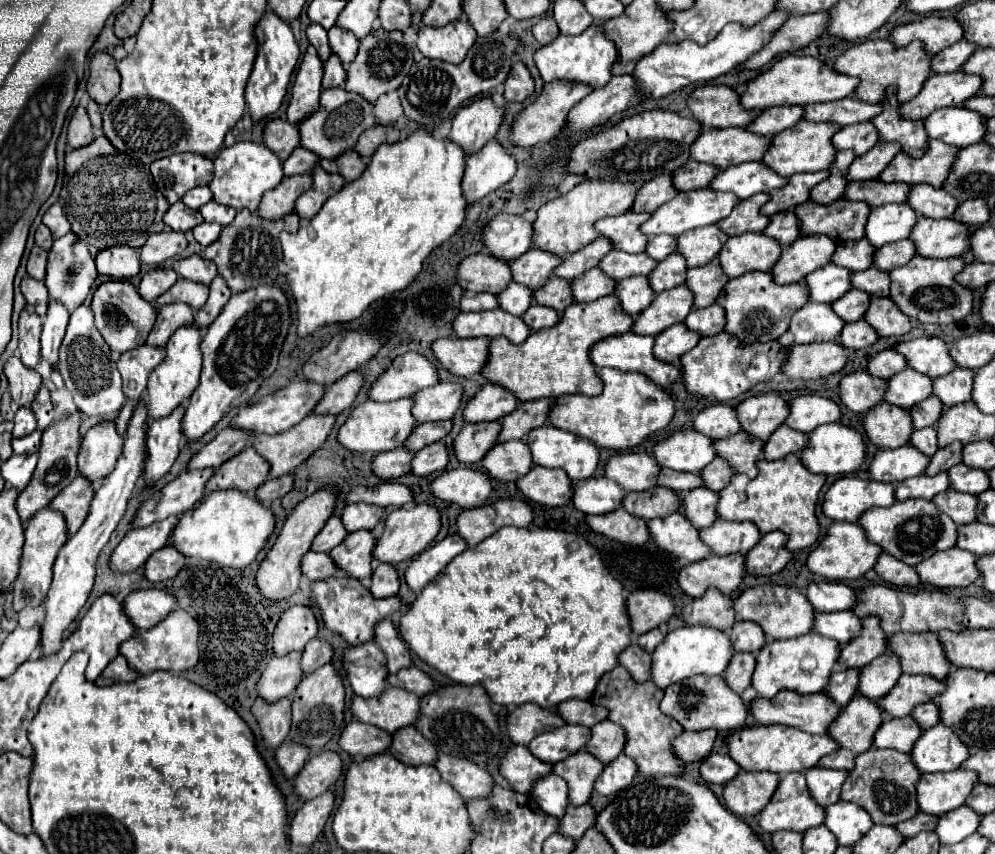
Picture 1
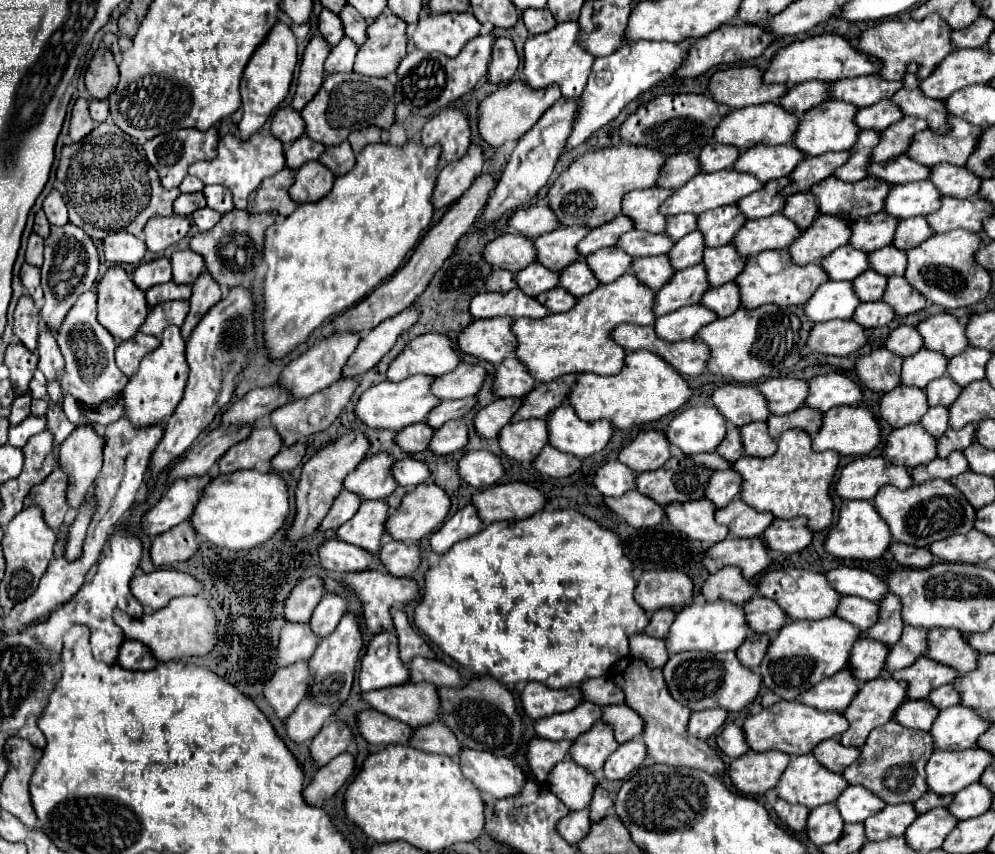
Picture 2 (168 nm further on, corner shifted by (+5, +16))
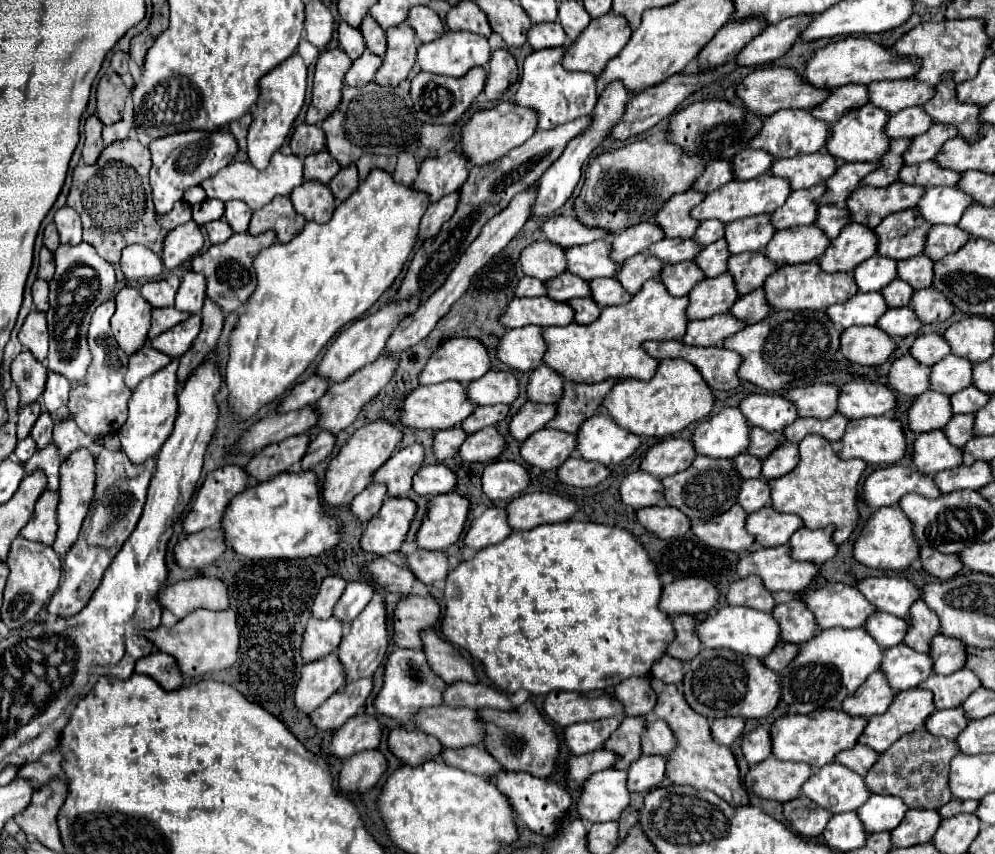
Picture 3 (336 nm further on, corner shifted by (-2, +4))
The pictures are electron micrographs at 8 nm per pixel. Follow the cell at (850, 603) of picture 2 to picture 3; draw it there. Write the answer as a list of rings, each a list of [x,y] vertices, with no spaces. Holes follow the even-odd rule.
[[[875,612],[875,616],[871,616],[871,620],[867,620],[865,626],[881,648],[893,648],[903,642],[909,622],[887,612]]]

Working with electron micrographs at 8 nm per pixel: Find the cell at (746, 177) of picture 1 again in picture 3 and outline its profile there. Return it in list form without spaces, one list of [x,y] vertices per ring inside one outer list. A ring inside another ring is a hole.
[[[827,150],[813,152],[811,156],[795,156],[787,160],[775,160],[773,174],[787,178],[791,182],[793,190],[799,188],[811,188],[817,184],[823,184],[827,178],[835,174],[839,166],[839,160],[831,156]]]

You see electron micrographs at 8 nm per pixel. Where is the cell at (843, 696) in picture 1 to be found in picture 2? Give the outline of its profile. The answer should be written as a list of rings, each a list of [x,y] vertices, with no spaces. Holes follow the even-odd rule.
[[[856,640],[848,658],[848,668],[852,676],[856,676],[858,682],[878,678],[884,666],[886,652],[888,652],[888,646],[876,640]]]

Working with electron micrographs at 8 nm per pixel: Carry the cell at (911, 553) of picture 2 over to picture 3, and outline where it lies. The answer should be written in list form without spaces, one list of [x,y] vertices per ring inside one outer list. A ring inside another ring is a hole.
[[[921,548],[921,562],[929,574],[941,580],[949,580],[963,570],[959,554],[941,554],[933,548]]]

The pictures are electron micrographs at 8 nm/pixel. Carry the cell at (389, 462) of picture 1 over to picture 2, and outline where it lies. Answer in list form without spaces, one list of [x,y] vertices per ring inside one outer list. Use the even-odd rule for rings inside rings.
[[[420,422],[420,424],[410,424],[408,428],[402,428],[402,430],[396,434],[394,442],[398,444],[398,448],[400,448],[402,452],[416,454],[416,452],[426,450],[428,440],[432,438],[432,432],[434,432],[434,430],[432,430],[430,426],[426,426],[424,422]]]

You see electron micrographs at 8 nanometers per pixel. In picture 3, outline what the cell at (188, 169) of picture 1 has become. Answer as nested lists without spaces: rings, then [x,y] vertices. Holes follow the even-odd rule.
[[[187,130],[187,132],[155,138],[151,140],[149,148],[153,156],[153,166],[149,172],[153,204],[155,204],[155,212],[163,216],[173,208],[177,200],[183,198],[183,192],[189,186],[201,184],[203,180],[215,176],[221,168],[233,162],[237,154],[237,140],[229,130],[215,130],[215,132]]]

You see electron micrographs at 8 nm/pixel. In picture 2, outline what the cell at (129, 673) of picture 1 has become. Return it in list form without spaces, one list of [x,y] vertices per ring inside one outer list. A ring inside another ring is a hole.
[[[124,640],[124,644],[118,650],[116,664],[126,670],[152,670],[156,666],[156,660],[150,654],[150,650],[140,642]]]

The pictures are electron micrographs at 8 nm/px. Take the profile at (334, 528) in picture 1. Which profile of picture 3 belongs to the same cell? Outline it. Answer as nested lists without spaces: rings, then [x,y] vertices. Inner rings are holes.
[[[371,484],[361,494],[355,496],[355,500],[351,502],[351,510],[365,524],[379,512],[385,496],[387,496],[387,486],[385,484]]]

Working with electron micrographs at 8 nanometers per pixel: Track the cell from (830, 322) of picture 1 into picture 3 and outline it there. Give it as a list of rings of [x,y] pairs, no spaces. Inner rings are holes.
[[[857,292],[851,300],[835,304],[827,310],[833,324],[841,330],[849,326],[877,324],[877,320],[889,310],[881,292]]]

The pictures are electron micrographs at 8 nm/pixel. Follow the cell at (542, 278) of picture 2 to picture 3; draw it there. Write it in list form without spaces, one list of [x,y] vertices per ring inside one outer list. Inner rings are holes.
[[[563,272],[551,280],[545,282],[547,284],[547,292],[553,300],[571,300],[571,298],[583,298],[583,296],[591,296],[591,286],[587,280],[583,280],[577,274],[571,272]]]

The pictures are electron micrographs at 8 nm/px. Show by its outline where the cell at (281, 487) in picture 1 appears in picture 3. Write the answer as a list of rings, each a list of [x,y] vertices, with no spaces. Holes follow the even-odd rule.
[[[327,430],[325,432],[319,432],[319,436],[315,436],[311,440],[311,444],[309,444],[307,454],[301,460],[301,468],[307,470],[307,468],[317,466],[321,460],[325,460],[331,454],[333,446],[335,446],[335,434],[327,432]]]

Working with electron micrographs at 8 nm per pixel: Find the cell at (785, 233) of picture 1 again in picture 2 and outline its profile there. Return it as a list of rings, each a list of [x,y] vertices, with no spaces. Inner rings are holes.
[[[804,192],[804,194],[790,194],[786,198],[786,204],[784,204],[782,214],[788,220],[792,220],[800,230],[802,228],[808,228],[808,224],[812,224],[814,216],[818,214],[816,198],[810,196],[808,192]]]

